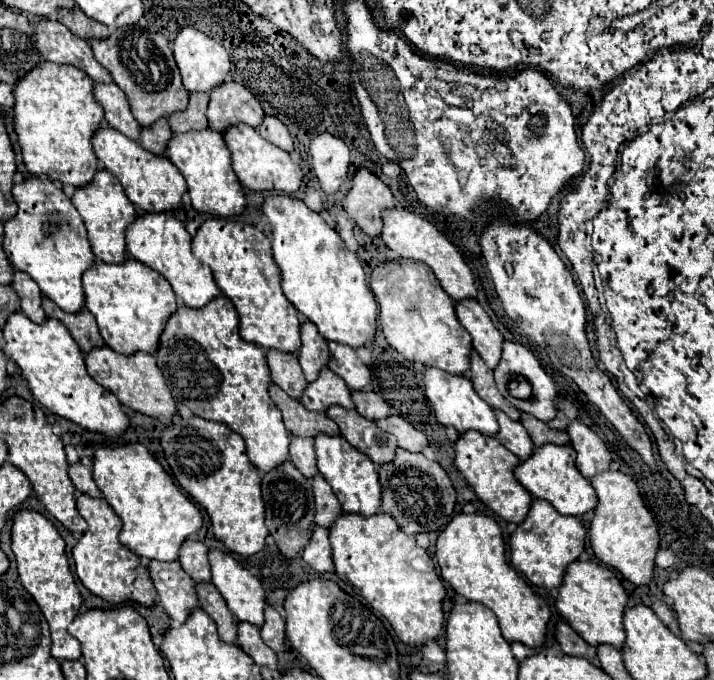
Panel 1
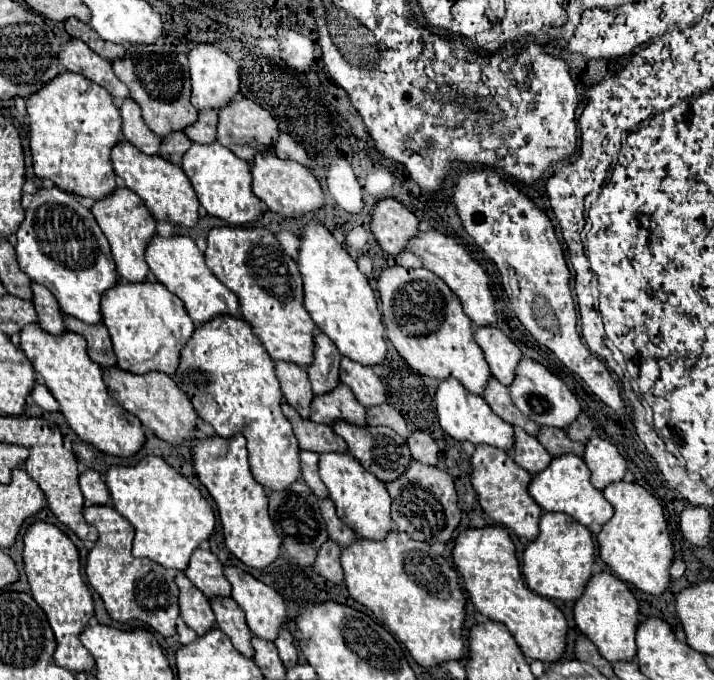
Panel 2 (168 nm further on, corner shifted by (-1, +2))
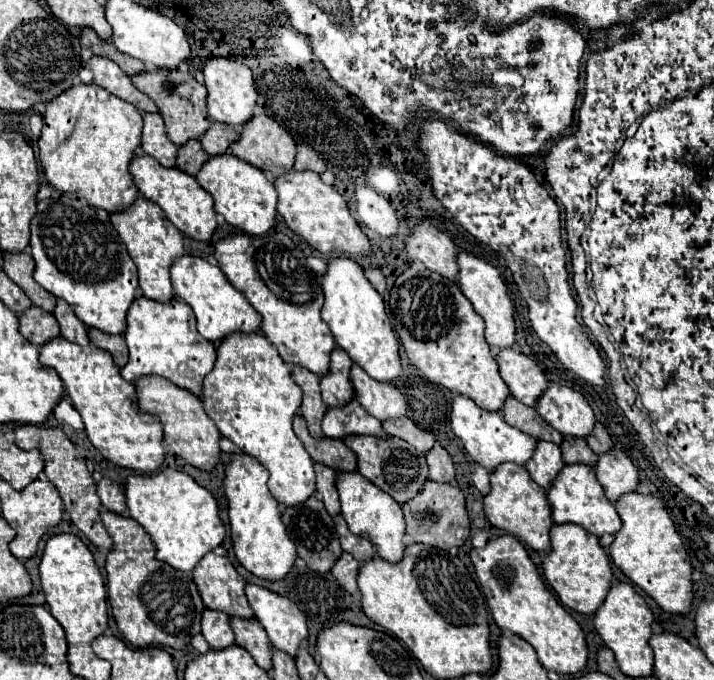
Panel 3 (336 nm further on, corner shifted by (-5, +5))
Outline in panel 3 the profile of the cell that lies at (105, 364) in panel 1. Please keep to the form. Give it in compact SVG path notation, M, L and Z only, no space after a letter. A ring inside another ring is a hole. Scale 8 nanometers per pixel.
M143 375L135 379L135 389L137 389L137 403L139 409L159 417L163 431L165 431L165 445L169 451L175 455L183 457L187 463L211 471L219 463L219 431L215 423L205 415L205 409L201 407L201 399L193 395L187 389L177 387L169 379L163 379L159 375Z

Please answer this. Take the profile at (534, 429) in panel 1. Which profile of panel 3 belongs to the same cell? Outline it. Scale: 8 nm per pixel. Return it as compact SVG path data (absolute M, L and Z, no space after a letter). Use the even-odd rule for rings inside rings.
M565 435L561 443L561 455L565 463L585 463L585 465L597 463L597 455L589 449L583 437Z

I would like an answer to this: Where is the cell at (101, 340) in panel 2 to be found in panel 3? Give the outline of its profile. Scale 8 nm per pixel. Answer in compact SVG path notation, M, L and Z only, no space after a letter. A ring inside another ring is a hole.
M89 327L89 339L93 345L109 351L113 355L113 361L117 367L123 367L127 363L127 347L121 335L105 335L103 331Z

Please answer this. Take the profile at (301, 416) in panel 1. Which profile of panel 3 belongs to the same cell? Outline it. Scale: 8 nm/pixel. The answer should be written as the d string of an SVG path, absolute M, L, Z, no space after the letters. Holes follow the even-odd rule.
M301 415L293 419L293 429L297 437L303 441L307 453L311 455L313 461L321 461L329 465L331 469L341 469L341 471L355 471L357 469L357 457L355 453L341 441L341 439L313 439L307 431L307 423Z

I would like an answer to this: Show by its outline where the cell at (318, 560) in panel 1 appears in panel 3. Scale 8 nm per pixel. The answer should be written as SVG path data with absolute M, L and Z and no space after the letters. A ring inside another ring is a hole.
M341 553L341 557L337 559L337 563L333 565L331 573L333 577L341 583L341 587L345 587L345 591L349 593L357 593L357 571L359 571L359 563L357 559L353 559L353 555L349 553Z

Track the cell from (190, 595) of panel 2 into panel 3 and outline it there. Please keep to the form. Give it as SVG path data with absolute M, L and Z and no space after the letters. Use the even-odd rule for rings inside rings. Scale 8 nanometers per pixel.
M203 609L201 613L201 633L211 647L225 647L235 643L235 635L229 625L229 617L223 611Z

